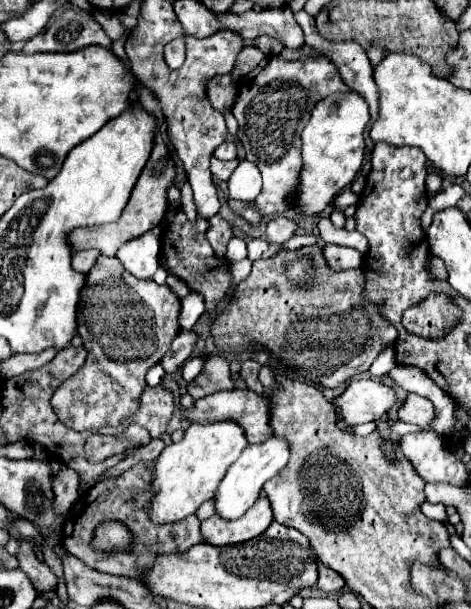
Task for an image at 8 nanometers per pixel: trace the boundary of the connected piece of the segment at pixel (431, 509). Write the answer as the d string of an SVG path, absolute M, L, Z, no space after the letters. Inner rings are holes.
M422 503L422 513L430 519L436 519L436 521L442 521L446 523L448 521L448 515L446 515L446 505L428 505L428 503Z

